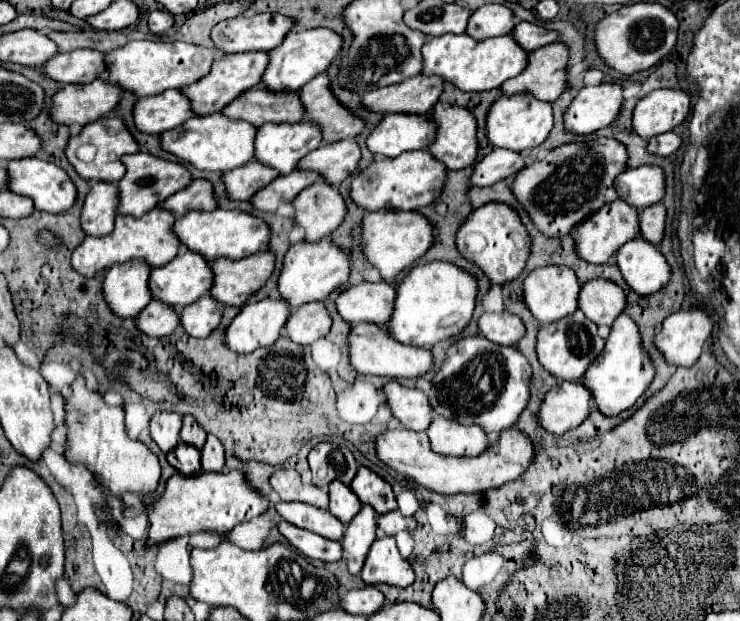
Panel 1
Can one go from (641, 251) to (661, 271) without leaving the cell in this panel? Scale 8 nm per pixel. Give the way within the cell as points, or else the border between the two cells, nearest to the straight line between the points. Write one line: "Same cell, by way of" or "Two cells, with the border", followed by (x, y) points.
Same cell, by way of (650, 260)

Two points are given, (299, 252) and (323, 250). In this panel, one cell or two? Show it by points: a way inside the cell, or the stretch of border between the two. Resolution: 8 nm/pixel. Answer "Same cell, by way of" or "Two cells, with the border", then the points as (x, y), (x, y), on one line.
Same cell, by way of (311, 251)

